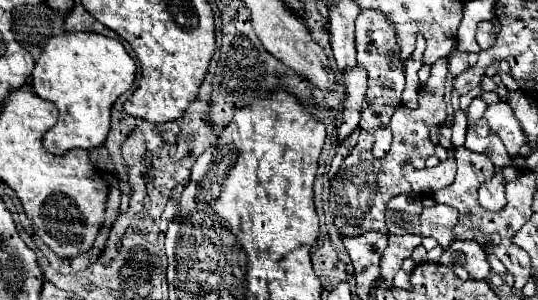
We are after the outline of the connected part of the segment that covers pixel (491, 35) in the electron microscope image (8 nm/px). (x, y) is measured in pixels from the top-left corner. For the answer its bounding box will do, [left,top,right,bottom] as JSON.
[476,21,496,49]

